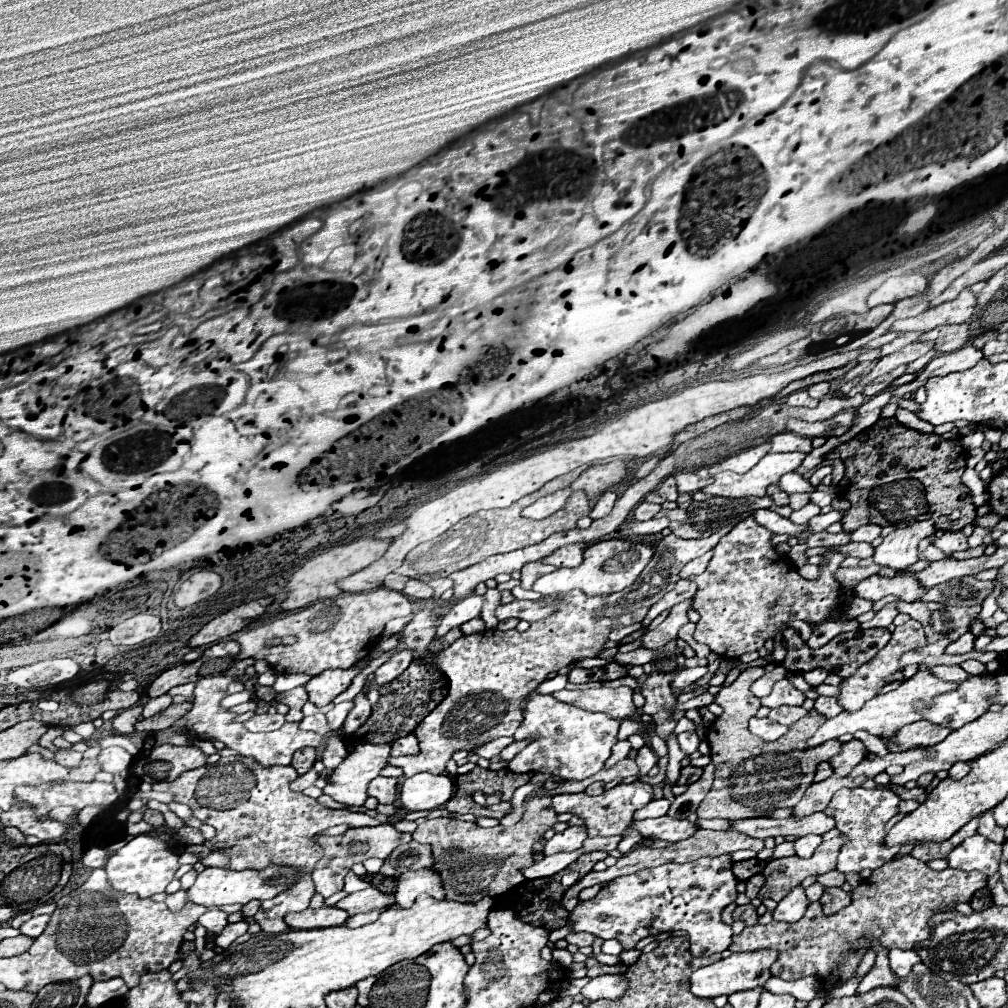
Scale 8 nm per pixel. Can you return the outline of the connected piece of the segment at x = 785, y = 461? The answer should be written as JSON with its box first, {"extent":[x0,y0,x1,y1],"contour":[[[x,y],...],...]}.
{"extent":[702,452,806,498],"contour":[[[768,452],[750,472],[734,474],[720,472],[714,476],[714,482],[704,486],[702,492],[724,498],[746,498],[746,496],[764,496],[770,484],[776,484],[782,474],[792,472],[800,466],[806,454],[790,452],[790,454],[774,454]]]}

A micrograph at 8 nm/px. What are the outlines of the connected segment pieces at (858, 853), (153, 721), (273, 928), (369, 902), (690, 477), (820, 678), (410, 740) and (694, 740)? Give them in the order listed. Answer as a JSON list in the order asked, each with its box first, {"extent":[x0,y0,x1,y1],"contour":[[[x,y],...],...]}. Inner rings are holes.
[{"extent":[824,788,900,874],"contour":[[[854,788],[854,790],[840,790],[832,796],[828,808],[824,810],[828,816],[836,820],[836,828],[846,834],[850,840],[842,846],[840,856],[838,856],[838,872],[842,874],[858,874],[864,868],[878,868],[884,862],[892,860],[900,846],[886,846],[886,822],[896,816],[898,812],[898,802],[892,790],[866,790],[866,788]]]},{"extent":[136,702,192,732],"contour":[[[180,702],[180,704],[172,704],[168,706],[164,712],[148,718],[148,720],[140,720],[136,724],[138,732],[158,732],[164,728],[170,728],[178,718],[182,718],[188,710],[192,708],[192,702]]]},{"extent":[154,756,380,934],"contour":[[[222,756],[216,764],[206,764],[198,770],[184,772],[172,782],[156,782],[154,790],[166,790],[174,794],[176,802],[188,804],[198,820],[216,828],[216,838],[206,842],[214,850],[224,850],[230,858],[230,870],[264,870],[270,864],[282,864],[298,870],[298,878],[290,890],[278,894],[272,900],[264,900],[260,910],[254,914],[254,920],[266,934],[286,932],[284,914],[292,910],[306,910],[314,894],[314,882],[310,872],[316,862],[322,858],[322,848],[312,844],[312,836],[336,826],[378,826],[380,820],[364,812],[350,810],[330,810],[320,806],[314,798],[304,796],[302,792],[292,792],[290,782],[298,778],[292,766],[272,766],[264,768],[252,758],[244,756]]]},{"extent":[338,886,394,916],"contour":[[[374,886],[354,892],[346,898],[342,898],[338,904],[338,908],[346,910],[348,916],[354,916],[358,912],[370,912],[370,910],[384,910],[388,906],[394,906],[394,896],[392,894],[382,894],[378,892]]]},{"extent":[674,472,700,494],"contour":[[[682,472],[682,474],[676,474],[674,478],[678,482],[678,492],[680,494],[694,494],[694,492],[700,490],[700,478],[698,478],[698,474]]]},{"extent":[804,668,828,688],"contour":[[[816,668],[816,670],[810,670],[810,672],[806,672],[804,674],[804,680],[812,686],[812,688],[816,688],[818,684],[822,684],[824,680],[826,680],[826,676],[828,676],[828,670],[822,670],[822,668]]]},{"extent":[392,734,420,756],"contour":[[[408,734],[404,738],[398,738],[394,744],[392,744],[392,756],[402,756],[402,754],[418,754],[420,748],[418,748],[418,740],[414,734]]]},{"extent":[678,732,700,756],"contour":[[[682,732],[682,734],[678,734],[678,744],[680,744],[682,752],[684,752],[686,756],[690,756],[692,752],[698,750],[700,738],[698,738],[696,732]]]}]

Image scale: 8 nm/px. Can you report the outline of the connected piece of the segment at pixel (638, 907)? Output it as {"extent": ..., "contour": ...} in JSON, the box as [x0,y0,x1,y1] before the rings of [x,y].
{"extent":[568,856,736,954],"contour":[[[730,856],[698,858],[688,864],[662,864],[612,880],[592,900],[578,902],[568,922],[572,930],[584,930],[598,938],[616,938],[624,950],[632,950],[646,936],[684,930],[690,940],[690,954],[722,954],[732,942],[732,928],[722,924],[720,914],[736,900],[736,884]]]}

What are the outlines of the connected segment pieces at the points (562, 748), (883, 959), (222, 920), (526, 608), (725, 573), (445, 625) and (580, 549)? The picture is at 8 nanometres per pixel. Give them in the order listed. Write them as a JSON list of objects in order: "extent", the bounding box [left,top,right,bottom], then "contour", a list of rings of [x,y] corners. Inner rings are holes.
[{"extent":[510,694,620,780],"contour":[[[532,694],[514,740],[524,740],[526,736],[536,736],[536,740],[510,760],[510,770],[548,772],[562,780],[586,780],[600,772],[610,758],[610,750],[618,742],[618,726],[620,722],[606,714],[580,710],[576,706],[558,702],[552,696]]]},{"extent":[858,948,898,992],"contour":[[[884,948],[884,952],[880,952],[876,956],[872,970],[862,978],[858,992],[868,992],[876,986],[898,986],[898,976],[892,972],[892,968],[888,964],[888,950],[886,948]]]},{"extent":[198,908,228,934],"contour":[[[212,908],[212,910],[208,910],[206,914],[200,916],[198,924],[202,924],[208,932],[218,934],[228,924],[228,914],[222,912],[222,910],[218,910],[218,908]]]},{"extent":[496,600,556,624],"contour":[[[514,600],[510,604],[500,604],[496,610],[496,618],[506,620],[514,616],[514,618],[534,624],[542,618],[548,618],[554,610],[556,610],[556,602],[544,604],[544,600]]]},{"extent":[690,518,860,660],"contour":[[[744,518],[716,544],[714,556],[712,556],[708,568],[698,576],[690,576],[690,582],[694,582],[698,586],[698,590],[694,594],[694,608],[700,614],[700,622],[696,624],[694,640],[706,644],[712,652],[716,652],[722,658],[732,660],[732,658],[740,658],[746,652],[760,650],[766,644],[766,640],[774,638],[784,628],[788,628],[786,624],[792,620],[802,620],[812,626],[812,636],[808,638],[810,648],[820,648],[826,642],[830,642],[834,636],[860,628],[858,620],[848,620],[842,614],[846,608],[846,602],[840,600],[842,588],[834,578],[834,574],[840,568],[846,554],[840,550],[824,552],[826,562],[822,566],[820,578],[804,580],[794,566],[784,564],[782,556],[776,554],[775,546],[770,541],[771,537],[772,532],[762,528],[760,524],[756,524],[754,518]]]},{"extent":[436,594,486,636],"contour":[[[472,594],[472,596],[464,598],[464,600],[458,600],[458,602],[444,614],[444,618],[440,620],[438,630],[436,630],[436,636],[444,636],[450,628],[462,626],[464,622],[468,622],[468,620],[480,616],[484,602],[486,602],[486,598],[484,598],[484,596],[476,596],[476,594]]]},{"extent":[544,544,588,568],"contour":[[[568,544],[564,548],[558,548],[558,552],[550,554],[548,558],[544,558],[546,564],[554,564],[556,568],[574,568],[578,564],[582,564],[582,554],[586,550],[588,544]]]}]

